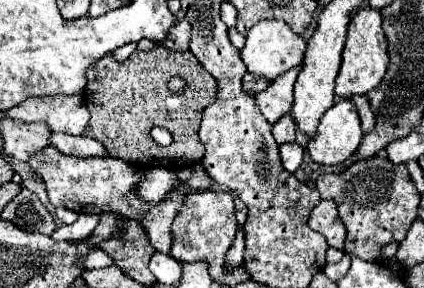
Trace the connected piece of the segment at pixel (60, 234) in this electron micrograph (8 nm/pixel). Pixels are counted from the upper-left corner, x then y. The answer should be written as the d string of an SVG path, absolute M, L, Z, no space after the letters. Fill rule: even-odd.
M79 215L79 219L75 223L55 229L55 233L51 237L57 241L81 241L81 239L89 237L89 233L95 229L97 223L99 223L97 215Z

